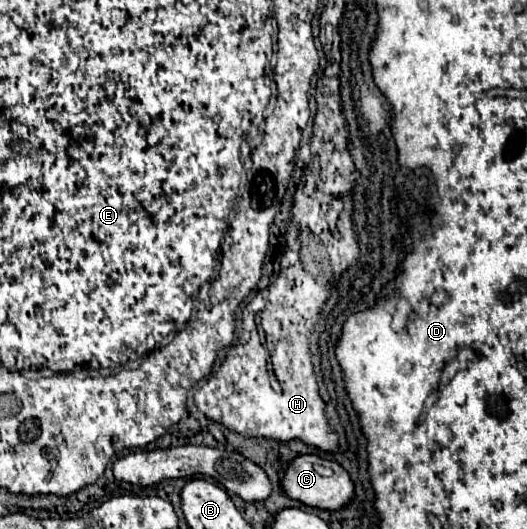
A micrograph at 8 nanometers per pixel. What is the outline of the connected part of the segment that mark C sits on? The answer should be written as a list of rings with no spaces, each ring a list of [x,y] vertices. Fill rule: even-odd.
[[[300,455],[292,463],[288,463],[284,477],[280,479],[280,485],[282,485],[282,491],[290,499],[300,501],[308,507],[318,507],[318,509],[328,509],[328,511],[340,509],[354,495],[354,487],[352,487],[348,471],[340,463],[322,459],[318,455]]]

